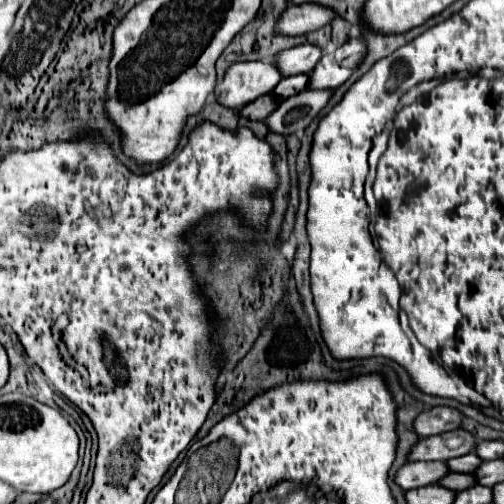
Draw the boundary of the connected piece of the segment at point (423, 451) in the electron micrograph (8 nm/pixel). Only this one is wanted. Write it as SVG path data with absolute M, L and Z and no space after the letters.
M451 430L445 434L429 436L413 444L413 448L407 454L409 462L419 462L419 460L449 460L457 456L465 456L473 450L475 440L469 432L465 430Z

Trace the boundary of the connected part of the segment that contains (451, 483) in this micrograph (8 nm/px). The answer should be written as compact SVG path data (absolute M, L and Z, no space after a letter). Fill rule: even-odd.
M449 472L449 476L445 480L439 480L437 484L443 486L443 488L449 488L453 492L459 492L459 490L465 490L465 488L473 486L475 480L473 480L471 474L453 474L453 472Z

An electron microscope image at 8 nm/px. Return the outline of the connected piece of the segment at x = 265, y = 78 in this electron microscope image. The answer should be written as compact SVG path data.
M237 62L215 86L217 102L225 108L243 108L245 104L269 94L281 80L279 70L265 62Z

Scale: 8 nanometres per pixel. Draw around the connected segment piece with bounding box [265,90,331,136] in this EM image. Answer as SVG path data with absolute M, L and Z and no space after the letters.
M329 90L299 92L297 96L281 100L277 110L273 110L267 116L265 124L271 132L283 134L283 136L305 130L311 124L311 120L319 114L319 110L327 104L329 98L331 98Z

